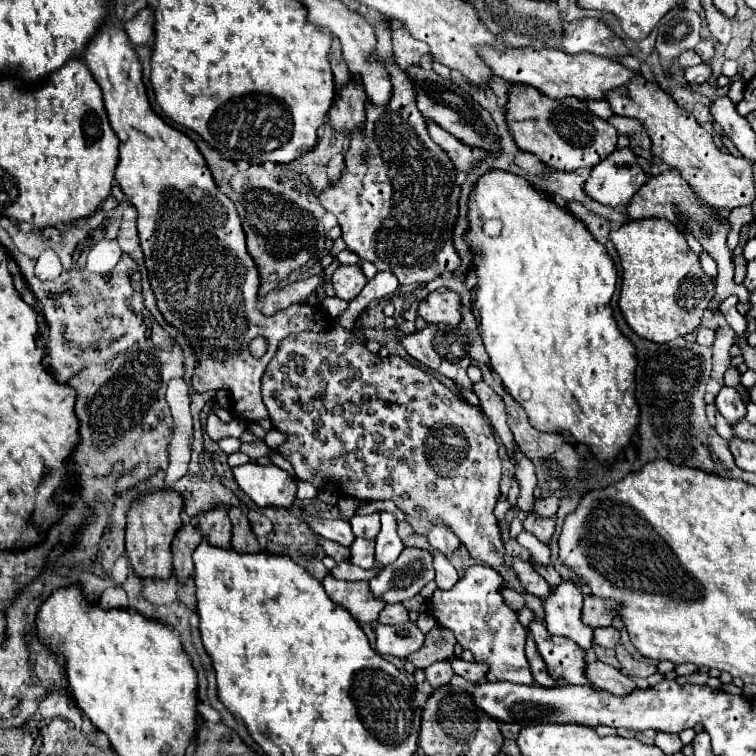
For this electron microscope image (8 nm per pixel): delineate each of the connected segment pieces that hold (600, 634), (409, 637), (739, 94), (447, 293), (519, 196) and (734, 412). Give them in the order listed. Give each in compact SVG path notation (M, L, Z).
M613 626L597 628L595 630L595 644L603 646L603 648L615 648L619 644L619 630L615 630Z
M413 622L397 626L377 626L377 652L407 658L423 646L423 634Z
M737 79L730 83L727 95L734 104L742 100L745 86L746 82L742 79Z
M447 288L433 290L419 304L419 316L427 324L457 326L461 322L461 296Z
M487 172L481 176L475 184L473 198L469 198L469 232L465 234L465 242L471 246L475 254L475 274L479 278L475 286L475 314L479 314L479 332L483 338L483 346L489 354L489 364L491 368L501 376L503 386L511 392L511 396L525 408L529 422L543 432L567 432L571 434L577 442L589 446L591 454L601 462L601 464L613 464L617 456L633 442L633 436L637 434L637 424L639 420L639 404L635 398L635 368L637 368L637 356L635 356L635 346L629 338L621 334L617 328L613 310L609 306L611 296L615 292L617 284L617 270L613 266L613 260L609 258L605 246L601 246L585 228L581 220L577 220L571 212L561 210L551 198L539 194L525 178L515 176L511 172Z
M723 386L715 398L715 406L717 410L721 412L721 416L729 422L729 424L737 424L739 420L745 418L747 410L745 410L745 404L741 404L741 398L739 394L729 388L729 386Z

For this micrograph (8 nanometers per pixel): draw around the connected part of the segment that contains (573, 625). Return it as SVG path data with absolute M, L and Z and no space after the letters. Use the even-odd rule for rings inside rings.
M573 580L561 582L561 586L555 588L549 594L549 598L545 600L545 626L551 634L571 638L579 648L583 648L587 652L593 646L593 628L587 628L587 624L583 624L579 608L583 608L583 594L581 594L579 586Z

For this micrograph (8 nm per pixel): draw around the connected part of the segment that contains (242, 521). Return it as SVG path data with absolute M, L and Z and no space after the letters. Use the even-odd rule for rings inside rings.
M229 508L229 518L233 522L233 548L241 554L257 554L261 552L261 546L257 538L251 532L247 516L239 508Z

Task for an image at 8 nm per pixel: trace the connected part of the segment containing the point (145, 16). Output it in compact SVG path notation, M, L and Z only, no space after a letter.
M147 6L143 8L133 20L125 24L125 30L129 34L131 44L141 46L153 40L153 10Z

